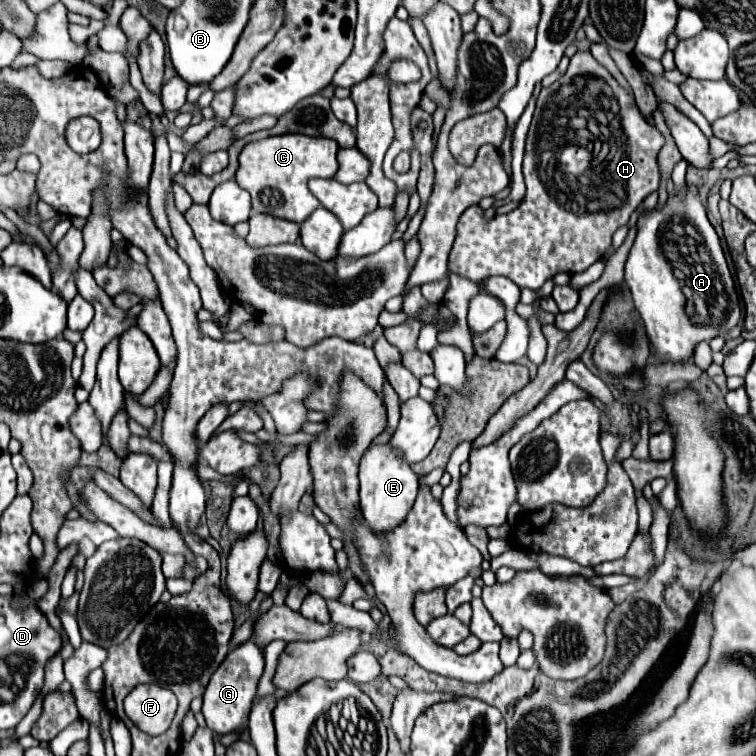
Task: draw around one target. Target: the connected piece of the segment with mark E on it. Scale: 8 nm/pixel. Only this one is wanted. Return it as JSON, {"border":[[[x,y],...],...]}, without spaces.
{"border":[[[373,444],[361,458],[359,480],[363,518],[377,536],[385,536],[387,532],[395,530],[413,508],[419,490],[417,476],[407,466],[407,462],[401,462],[401,454],[397,454],[397,450],[389,450],[387,444]]]}

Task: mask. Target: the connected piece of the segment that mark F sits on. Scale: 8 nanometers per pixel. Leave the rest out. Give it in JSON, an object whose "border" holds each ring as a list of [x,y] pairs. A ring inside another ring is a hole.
{"border":[[[137,686],[125,698],[125,712],[139,730],[157,736],[171,726],[177,712],[177,698],[161,686]]]}

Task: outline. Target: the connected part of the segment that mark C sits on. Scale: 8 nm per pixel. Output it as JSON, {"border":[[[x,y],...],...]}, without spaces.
{"border":[[[283,134],[257,140],[247,144],[239,154],[235,180],[251,194],[253,210],[301,224],[321,206],[321,202],[317,202],[317,198],[309,192],[307,182],[311,178],[333,178],[337,172],[337,150],[337,142],[323,136],[313,138],[305,134]]]}

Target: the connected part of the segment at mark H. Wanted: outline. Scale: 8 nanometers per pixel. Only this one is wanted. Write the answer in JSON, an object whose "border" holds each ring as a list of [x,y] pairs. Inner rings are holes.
{"border":[[[577,52],[571,58],[567,72],[555,84],[543,88],[537,98],[523,158],[527,186],[523,202],[517,210],[497,214],[489,220],[481,206],[465,210],[457,224],[457,238],[449,254],[449,270],[479,284],[481,278],[499,274],[511,278],[517,286],[531,290],[539,290],[547,278],[559,272],[575,274],[587,270],[611,248],[613,232],[629,222],[633,210],[641,206],[647,194],[659,188],[657,154],[663,146],[665,136],[641,116],[633,96],[591,56],[591,52]],[[583,138],[593,142],[595,152],[581,146]]]}

